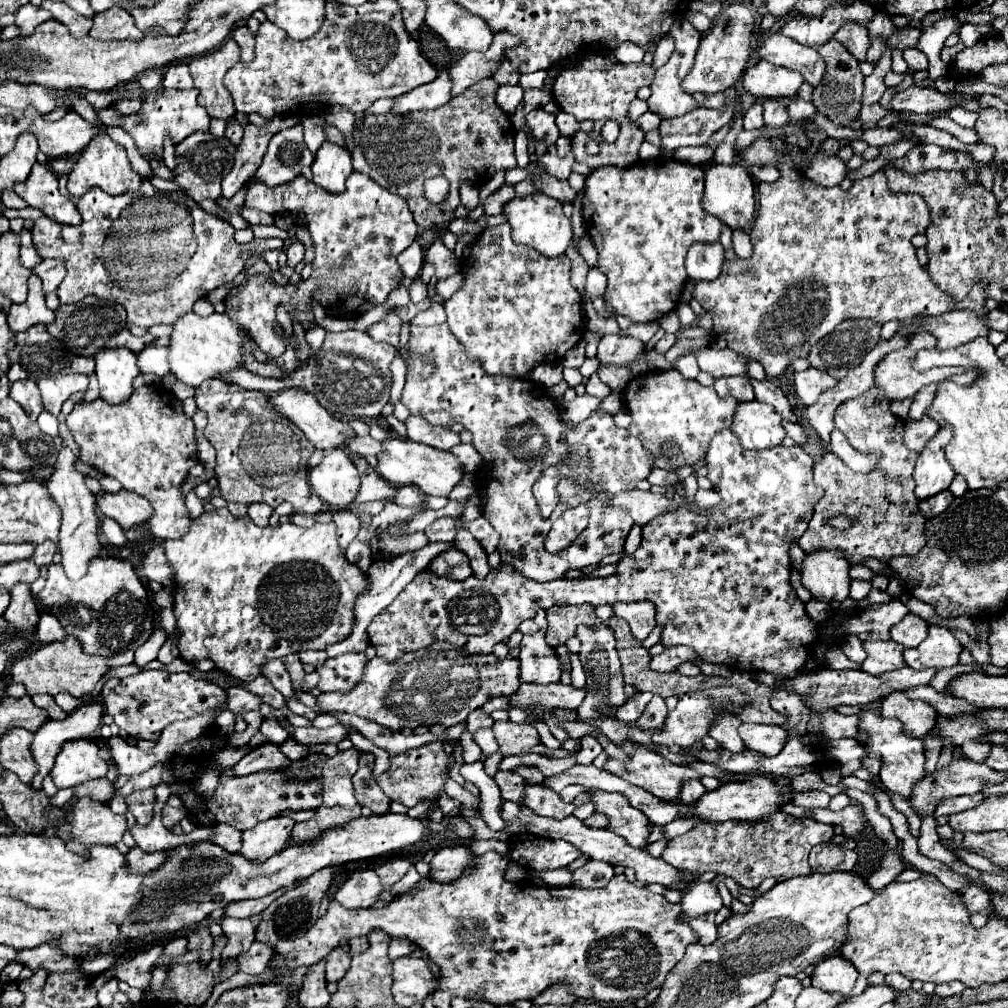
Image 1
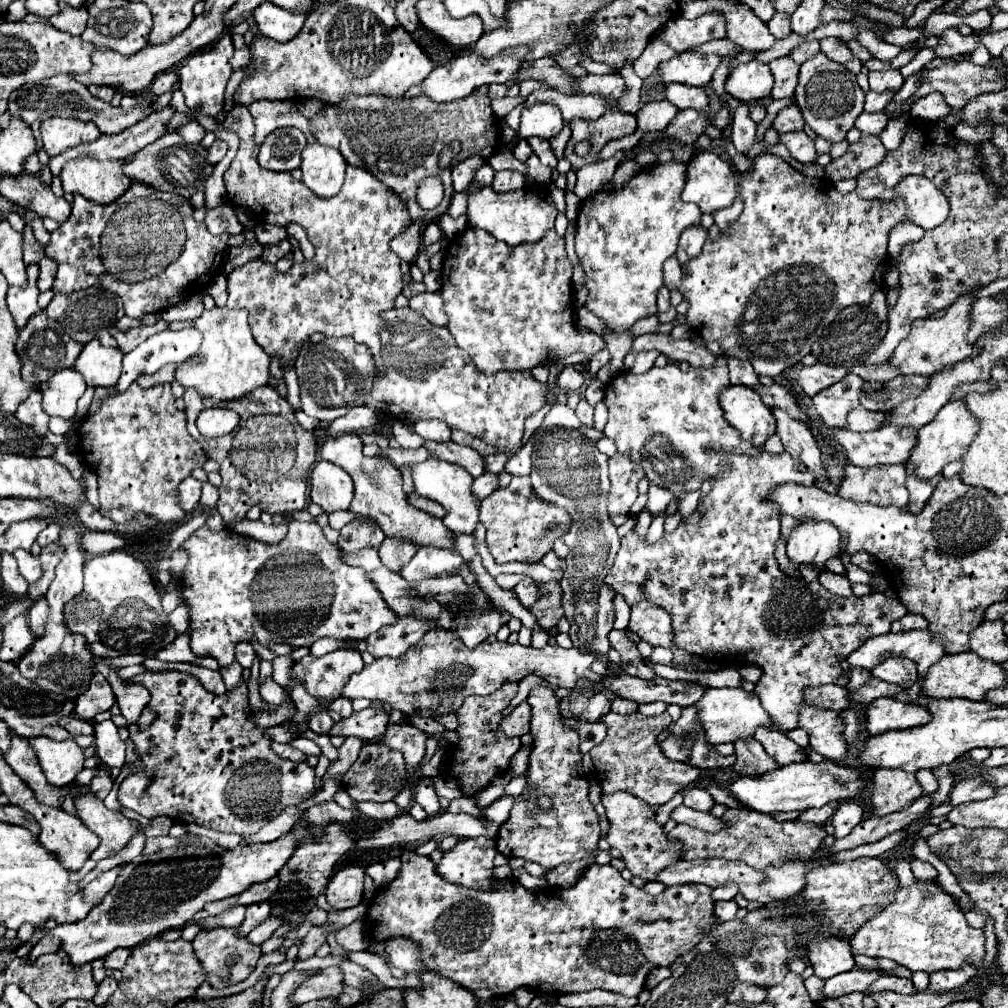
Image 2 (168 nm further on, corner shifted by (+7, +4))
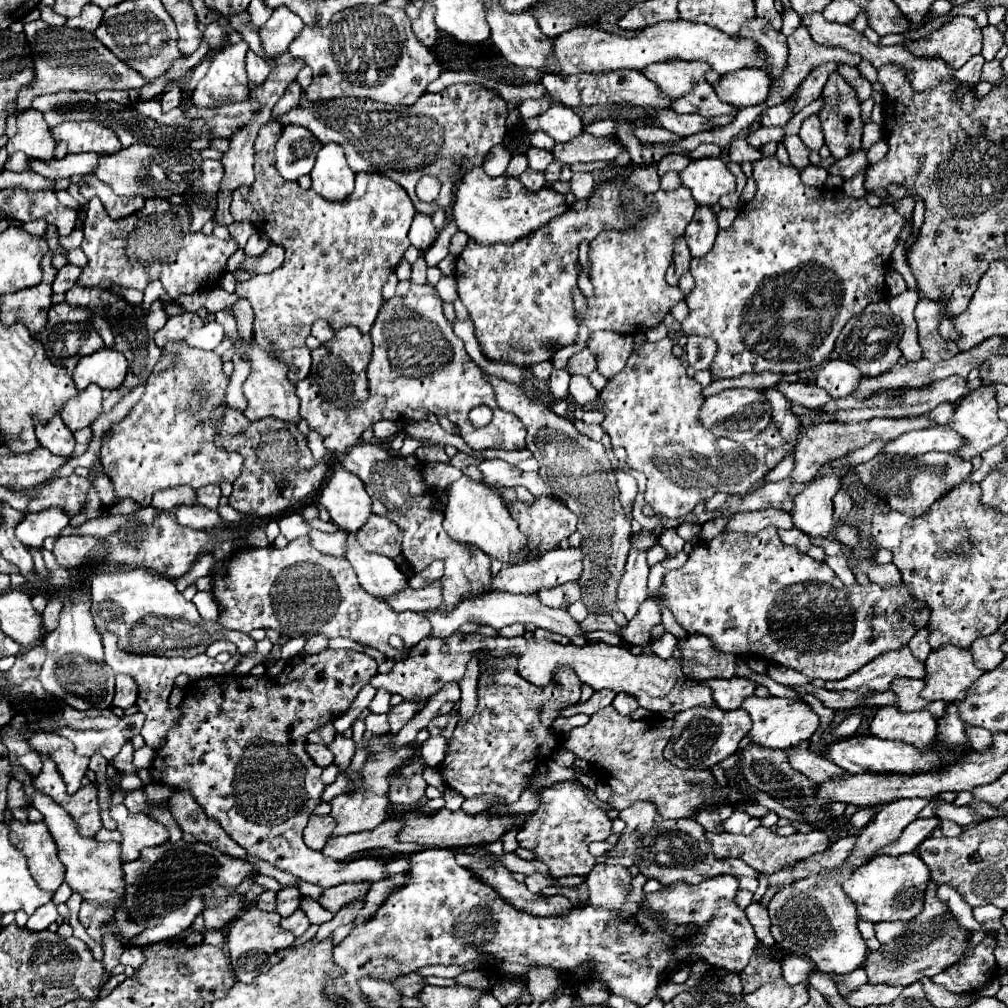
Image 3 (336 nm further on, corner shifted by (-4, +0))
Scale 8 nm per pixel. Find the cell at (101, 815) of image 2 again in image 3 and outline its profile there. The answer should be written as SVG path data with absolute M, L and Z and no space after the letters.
M119 804L119 806L111 806L111 816L117 820L117 830L123 834L123 844L121 844L123 862L139 858L141 850L147 846L159 846L169 840L167 828L163 824L159 824L155 818L151 818L149 814L133 814L123 804Z

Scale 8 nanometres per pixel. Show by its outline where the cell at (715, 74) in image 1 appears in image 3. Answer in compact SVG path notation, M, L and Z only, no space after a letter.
M665 60L665 62L649 64L641 72L651 82L655 82L655 86L659 86L659 90L665 96L679 98L679 96L685 96L691 90L693 80L703 78L707 70L709 70L709 64L703 64L703 62Z

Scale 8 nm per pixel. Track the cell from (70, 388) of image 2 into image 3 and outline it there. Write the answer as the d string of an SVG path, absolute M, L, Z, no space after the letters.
M91 384L87 390L79 392L75 400L69 400L61 408L59 416L65 422L65 426L75 432L93 424L93 420L101 414L101 402L103 402L101 388Z

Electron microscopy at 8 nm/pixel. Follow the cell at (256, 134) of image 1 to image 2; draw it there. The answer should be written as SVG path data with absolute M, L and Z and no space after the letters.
M258 100L256 104L252 104L250 114L254 118L254 140L256 144L262 144L264 138L274 132L276 128L286 128L286 126L294 126L300 128L306 134L308 142L314 142L314 134L310 132L310 120L304 118L298 108L292 102L268 102L268 100Z

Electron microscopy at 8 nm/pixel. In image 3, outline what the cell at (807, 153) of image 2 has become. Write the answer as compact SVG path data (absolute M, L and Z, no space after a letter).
M789 136L785 142L785 148L789 146L789 160L791 166L797 168L799 172L809 166L809 148L799 140L799 136Z

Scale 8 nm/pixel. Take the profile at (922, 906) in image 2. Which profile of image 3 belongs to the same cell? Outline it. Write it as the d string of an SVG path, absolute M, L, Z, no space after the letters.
M879 922L875 924L875 934L877 934L877 940L881 944L897 938L899 934L903 934L907 930L907 922Z

